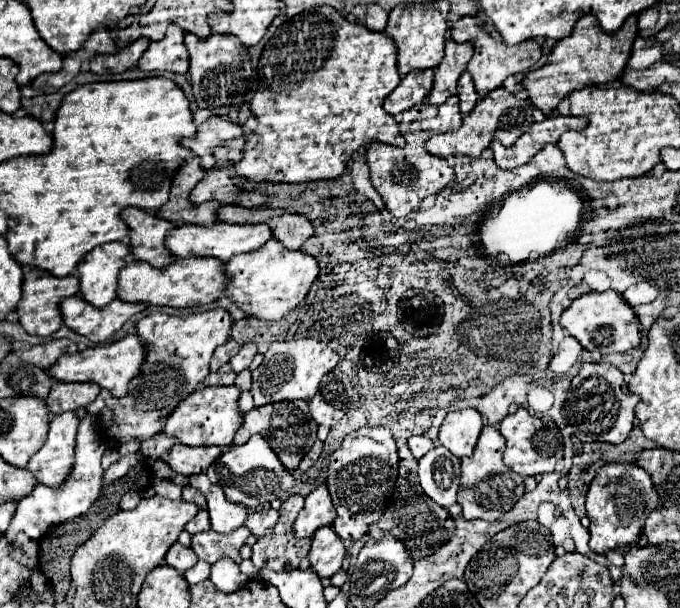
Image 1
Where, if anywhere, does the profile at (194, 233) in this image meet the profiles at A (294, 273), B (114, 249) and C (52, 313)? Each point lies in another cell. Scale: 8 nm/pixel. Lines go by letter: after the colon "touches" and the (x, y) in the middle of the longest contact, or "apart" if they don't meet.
A: touches (249, 251)
B: apart
C: apart

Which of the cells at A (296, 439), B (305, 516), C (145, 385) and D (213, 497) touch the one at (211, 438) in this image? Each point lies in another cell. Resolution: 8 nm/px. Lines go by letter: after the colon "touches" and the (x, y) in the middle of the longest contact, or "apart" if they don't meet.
A: touches (239, 428)
B: apart
C: touches (176, 406)
D: apart

